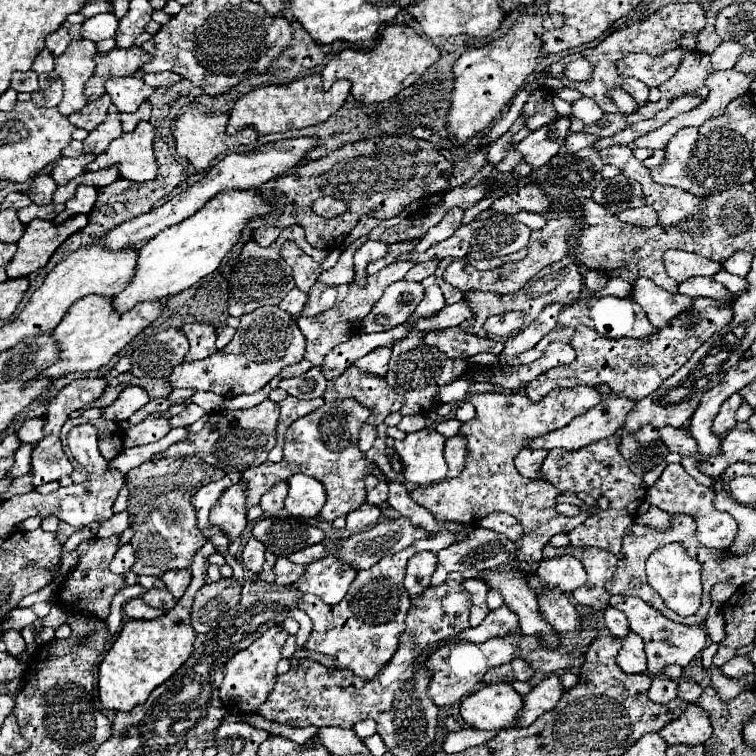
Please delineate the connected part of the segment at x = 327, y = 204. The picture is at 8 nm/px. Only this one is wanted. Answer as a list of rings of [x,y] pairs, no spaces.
[[[320,197],[314,201],[314,207],[312,211],[324,219],[332,219],[332,217],[338,217],[342,213],[348,211],[348,205],[344,201],[340,201],[338,197]]]

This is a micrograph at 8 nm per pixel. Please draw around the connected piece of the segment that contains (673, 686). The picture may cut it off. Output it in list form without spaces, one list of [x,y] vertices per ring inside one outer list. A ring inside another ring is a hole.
[[[654,677],[648,697],[654,703],[666,703],[676,697],[676,691],[678,691],[678,681],[672,681],[668,677]]]

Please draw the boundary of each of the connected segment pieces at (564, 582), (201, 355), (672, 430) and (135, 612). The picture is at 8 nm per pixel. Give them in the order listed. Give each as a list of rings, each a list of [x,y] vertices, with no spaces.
[[[572,555],[542,559],[536,573],[546,587],[558,587],[564,593],[570,593],[586,583],[586,571]]]
[[[188,323],[182,327],[184,335],[190,341],[190,351],[184,361],[196,361],[196,359],[206,359],[216,351],[216,329],[206,323]]]
[[[662,427],[660,429],[660,439],[666,443],[669,452],[680,453],[680,455],[692,455],[698,461],[702,459],[702,455],[698,453],[698,445],[696,441],[690,437],[688,431],[684,429],[676,429],[676,427]]]
[[[140,597],[132,599],[130,603],[126,603],[124,611],[126,611],[126,615],[128,615],[130,619],[156,619],[158,615],[162,615],[158,609],[146,605]]]

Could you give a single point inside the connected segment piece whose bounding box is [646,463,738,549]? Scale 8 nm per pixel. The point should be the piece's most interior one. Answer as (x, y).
(676, 492)

